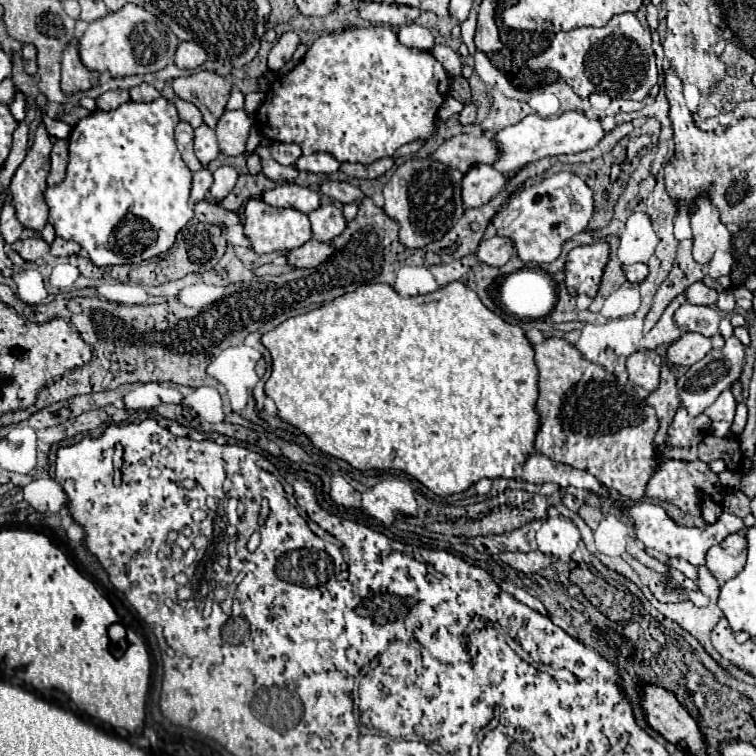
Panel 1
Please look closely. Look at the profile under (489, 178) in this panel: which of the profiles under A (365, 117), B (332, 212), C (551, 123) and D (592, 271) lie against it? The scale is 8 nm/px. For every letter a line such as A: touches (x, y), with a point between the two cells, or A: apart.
A: apart
B: apart
C: touches (496, 169)
D: apart

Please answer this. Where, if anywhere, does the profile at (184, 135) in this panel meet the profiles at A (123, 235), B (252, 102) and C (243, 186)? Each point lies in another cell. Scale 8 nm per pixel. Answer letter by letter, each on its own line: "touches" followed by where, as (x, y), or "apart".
A: touches (179, 150)
B: apart
C: apart

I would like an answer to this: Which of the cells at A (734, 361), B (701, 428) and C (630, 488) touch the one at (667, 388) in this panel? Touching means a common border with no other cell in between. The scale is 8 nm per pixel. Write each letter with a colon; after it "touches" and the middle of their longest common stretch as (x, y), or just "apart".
A: touches (677, 391)
B: touches (670, 425)
C: touches (657, 423)

